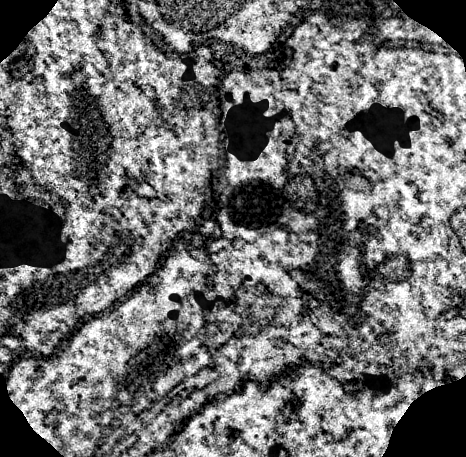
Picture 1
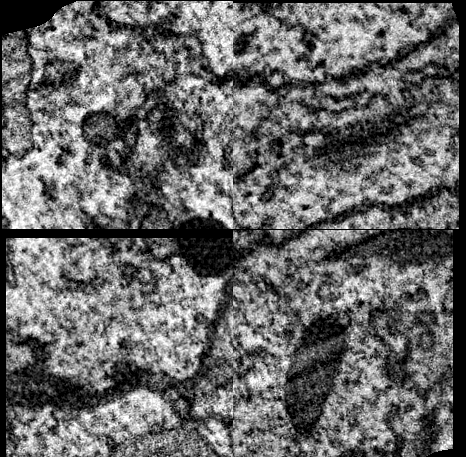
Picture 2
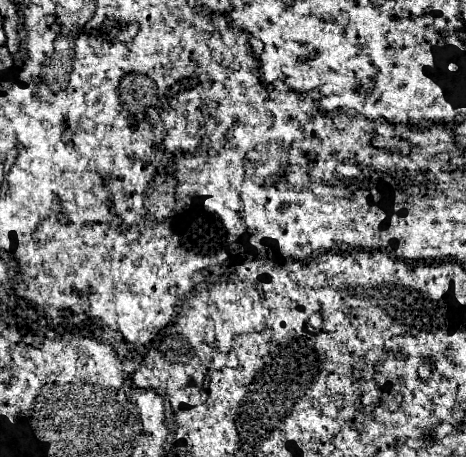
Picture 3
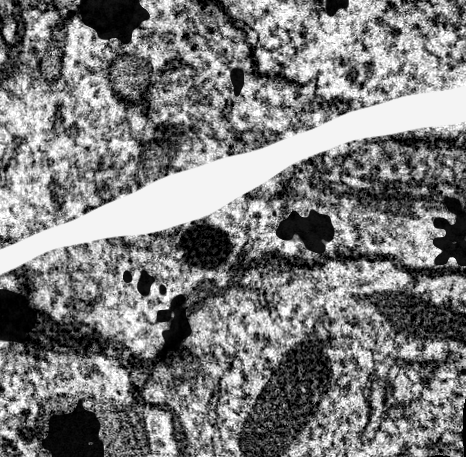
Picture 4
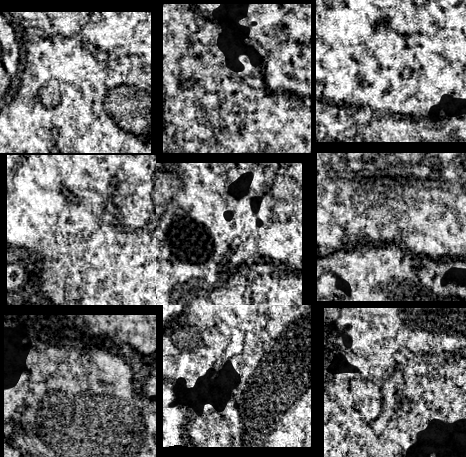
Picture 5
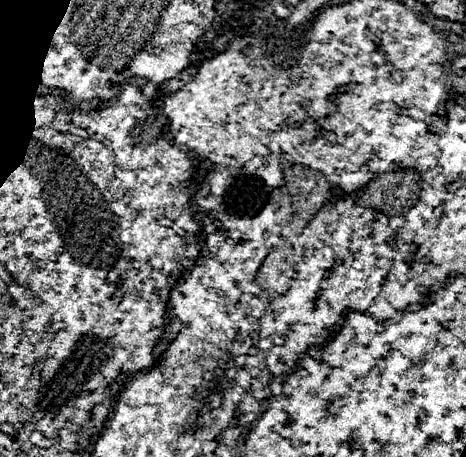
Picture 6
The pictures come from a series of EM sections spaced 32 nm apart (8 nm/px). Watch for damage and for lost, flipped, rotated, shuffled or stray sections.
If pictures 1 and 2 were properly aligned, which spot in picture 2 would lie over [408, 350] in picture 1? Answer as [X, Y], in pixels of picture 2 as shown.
[123, 46]

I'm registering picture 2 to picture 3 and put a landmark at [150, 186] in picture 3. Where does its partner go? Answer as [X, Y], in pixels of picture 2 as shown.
[142, 216]

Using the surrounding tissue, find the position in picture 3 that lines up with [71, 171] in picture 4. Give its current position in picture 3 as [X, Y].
[74, 180]

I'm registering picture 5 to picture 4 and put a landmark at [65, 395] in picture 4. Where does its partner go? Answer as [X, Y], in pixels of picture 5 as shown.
[63, 391]

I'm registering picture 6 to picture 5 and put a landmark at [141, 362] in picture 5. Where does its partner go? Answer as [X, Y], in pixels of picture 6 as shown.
[160, 91]

